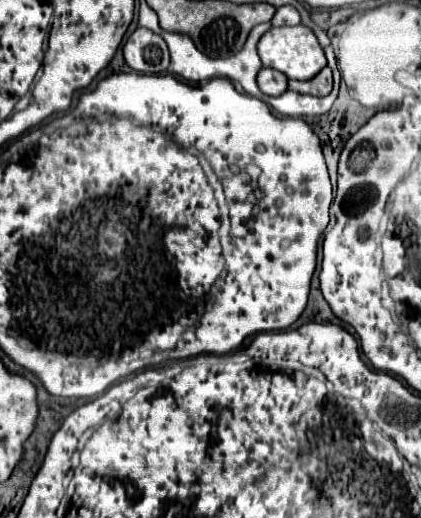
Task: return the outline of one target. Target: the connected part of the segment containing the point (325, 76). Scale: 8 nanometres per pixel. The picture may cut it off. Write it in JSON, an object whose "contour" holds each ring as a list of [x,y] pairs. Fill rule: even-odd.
{"contour":[[[326,66],[310,80],[304,80],[304,82],[288,80],[288,90],[298,94],[310,94],[310,96],[326,96],[332,90],[332,72]]]}

